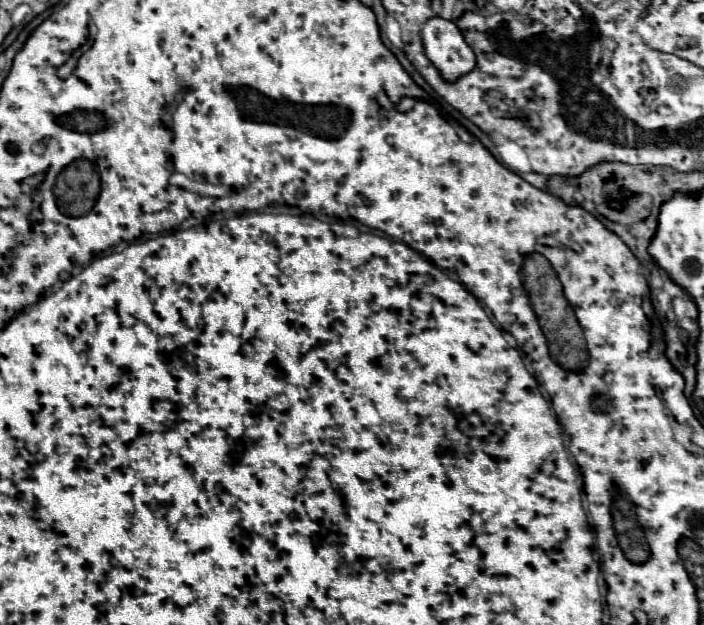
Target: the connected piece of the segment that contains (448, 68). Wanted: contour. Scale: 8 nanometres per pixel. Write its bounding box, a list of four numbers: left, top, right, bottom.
[422,16,474,82]

